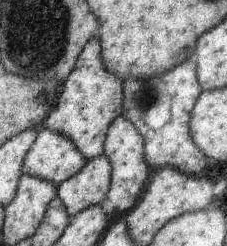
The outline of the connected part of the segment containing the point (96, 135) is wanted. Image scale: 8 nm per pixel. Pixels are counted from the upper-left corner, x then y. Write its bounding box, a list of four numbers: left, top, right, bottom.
[43,34,124,162]

